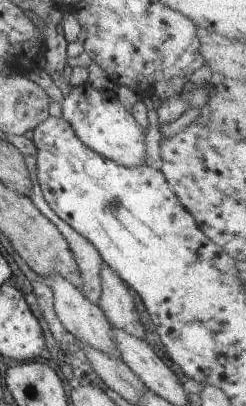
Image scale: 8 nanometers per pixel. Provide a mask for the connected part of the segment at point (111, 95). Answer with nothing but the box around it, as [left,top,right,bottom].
[61,82,148,169]

